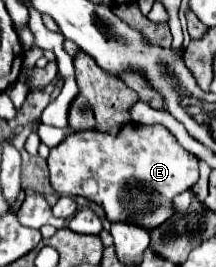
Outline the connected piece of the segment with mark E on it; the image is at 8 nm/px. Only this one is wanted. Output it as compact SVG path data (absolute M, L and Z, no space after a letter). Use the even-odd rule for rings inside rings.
M125 124L117 136L99 132L99 130L87 130L77 132L73 136L67 136L59 146L51 148L51 154L47 158L49 172L51 172L51 186L63 194L63 196L83 196L87 200L97 202L103 206L109 222L137 222L145 226L147 230L153 230L167 222L175 210L173 210L173 198L189 188L195 186L199 180L199 160L187 152L177 138L161 124Z

